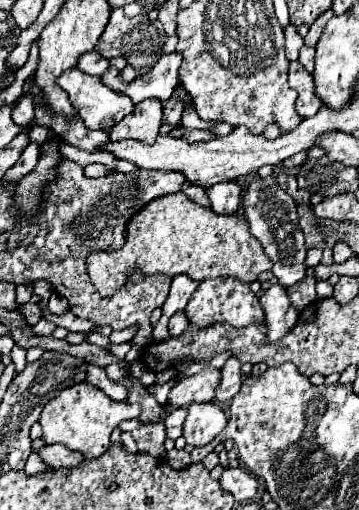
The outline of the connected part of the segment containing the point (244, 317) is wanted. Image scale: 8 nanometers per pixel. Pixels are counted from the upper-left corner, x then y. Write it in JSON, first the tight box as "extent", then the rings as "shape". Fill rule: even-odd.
{"extent":[185,277,265,327],"shape":[[[217,277],[203,281],[197,291],[193,293],[187,309],[185,309],[189,321],[193,325],[205,325],[205,323],[227,323],[233,327],[247,327],[251,323],[263,321],[265,313],[259,305],[259,297],[249,289],[249,283],[235,281],[233,277]]]}

